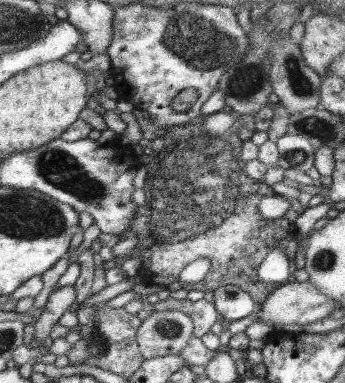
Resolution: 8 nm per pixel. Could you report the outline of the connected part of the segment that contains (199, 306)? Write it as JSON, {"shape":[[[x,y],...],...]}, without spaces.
{"shape":[[[172,297],[152,302],[154,311],[178,310],[182,311],[190,318],[195,325],[193,334],[202,338],[202,335],[211,333],[212,325],[218,321],[218,311],[214,307],[214,302],[207,301],[205,298],[198,301],[191,301],[188,298],[183,300],[172,299]]]}

